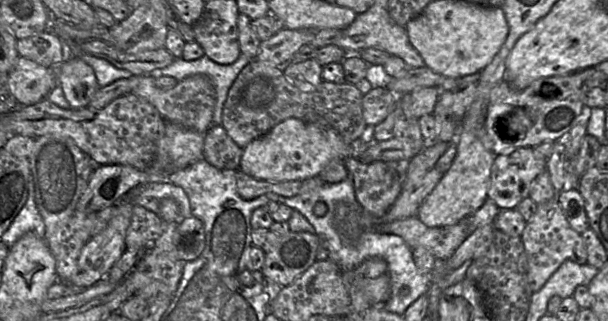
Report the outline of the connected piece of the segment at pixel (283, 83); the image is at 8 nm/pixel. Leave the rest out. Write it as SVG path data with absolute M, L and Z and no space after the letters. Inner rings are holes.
M253 59L241 70L229 89L223 106L222 125L228 135L241 148L288 118L298 118L304 122L331 126L341 134L346 143L352 144L362 136L367 126L362 111L363 96L363 93L353 84L347 82L337 84L324 80L314 91L301 91L287 79L281 67Z

